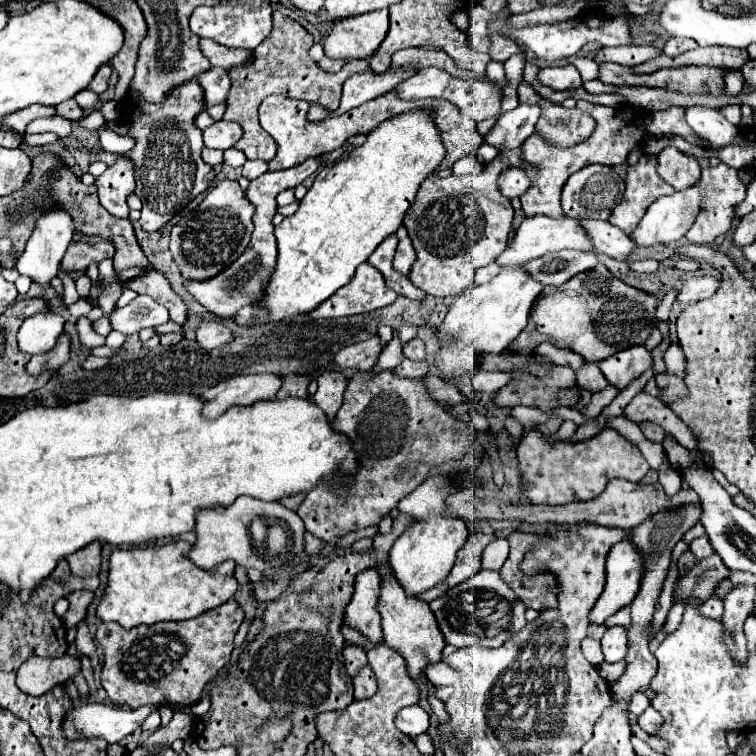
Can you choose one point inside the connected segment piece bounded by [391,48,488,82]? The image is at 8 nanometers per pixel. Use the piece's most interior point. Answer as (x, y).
(417, 57)

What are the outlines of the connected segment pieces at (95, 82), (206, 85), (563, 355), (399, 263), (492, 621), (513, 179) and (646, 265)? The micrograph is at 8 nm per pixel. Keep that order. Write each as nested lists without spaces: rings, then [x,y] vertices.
[[[99,66],[99,74],[95,74],[95,78],[91,80],[91,86],[87,86],[87,88],[93,90],[95,94],[105,92],[107,86],[109,86],[109,76],[111,76],[111,68],[109,66]]]
[[[211,66],[209,70],[205,70],[203,74],[197,76],[197,82],[205,90],[205,104],[207,106],[213,106],[213,104],[219,104],[219,102],[227,100],[231,80],[229,80],[225,68]]]
[[[543,342],[543,344],[535,350],[535,354],[541,354],[541,356],[549,358],[553,364],[567,366],[567,368],[573,368],[573,370],[579,370],[581,366],[587,364],[579,354],[575,354],[575,352],[567,350],[567,348],[557,348],[557,346],[553,346],[551,342]]]
[[[401,226],[397,230],[397,236],[399,236],[399,246],[397,246],[397,252],[395,252],[395,258],[393,258],[393,268],[405,276],[409,276],[411,272],[411,264],[415,262],[415,250],[411,246],[411,238],[407,236],[407,230],[405,226]]]
[[[481,568],[479,574],[473,574],[467,582],[461,582],[447,590],[443,596],[435,598],[429,606],[447,644],[455,648],[463,648],[469,644],[497,648],[527,624],[523,602],[501,580],[499,572],[485,568]]]
[[[511,166],[499,176],[499,190],[507,198],[515,198],[515,196],[525,194],[525,190],[529,186],[531,186],[531,180],[527,178],[525,170],[521,170],[521,168]]]
[[[656,260],[635,261],[629,264],[630,270],[639,273],[656,272],[659,267],[659,262]]]

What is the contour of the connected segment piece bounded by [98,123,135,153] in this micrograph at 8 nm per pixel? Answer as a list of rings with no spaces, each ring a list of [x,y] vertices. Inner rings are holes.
[[[104,123],[98,129],[101,147],[108,152],[125,153],[135,145],[135,141],[128,136],[120,136],[109,130]]]

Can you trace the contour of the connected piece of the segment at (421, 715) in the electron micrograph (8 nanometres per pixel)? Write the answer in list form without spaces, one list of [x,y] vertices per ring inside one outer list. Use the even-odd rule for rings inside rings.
[[[419,704],[407,706],[407,708],[397,712],[395,726],[397,726],[399,732],[415,738],[415,736],[427,732],[427,728],[429,728],[429,714]]]

